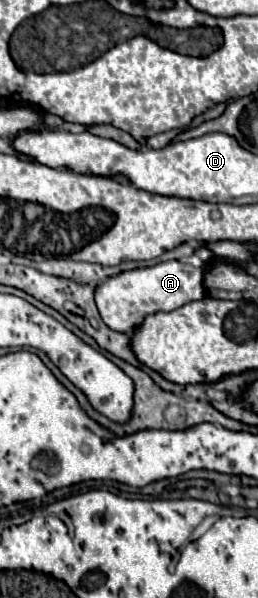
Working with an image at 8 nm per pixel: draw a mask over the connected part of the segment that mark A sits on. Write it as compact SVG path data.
M163 261L153 267L125 271L107 283L99 285L95 291L95 303L99 307L101 319L105 325L119 333L133 333L137 327L143 325L147 315L159 311L175 311L189 301L205 297L205 267L193 267L181 261Z

